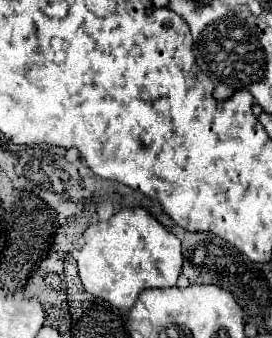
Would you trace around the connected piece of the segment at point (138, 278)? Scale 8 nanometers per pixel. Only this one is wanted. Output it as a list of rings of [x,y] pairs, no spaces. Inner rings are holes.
[[[142,207],[122,209],[108,221],[92,223],[84,231],[84,245],[76,256],[86,291],[126,313],[144,289],[174,287],[182,269],[180,241]]]

